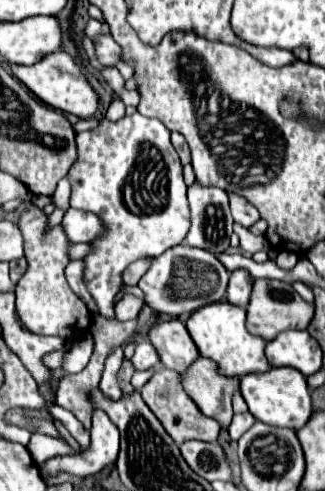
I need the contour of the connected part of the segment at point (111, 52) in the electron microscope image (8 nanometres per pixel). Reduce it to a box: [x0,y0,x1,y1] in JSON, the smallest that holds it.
[93,34,121,64]

